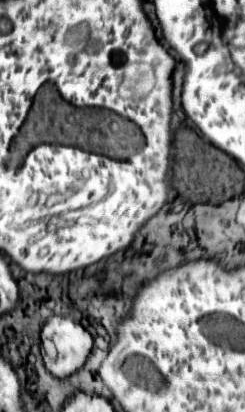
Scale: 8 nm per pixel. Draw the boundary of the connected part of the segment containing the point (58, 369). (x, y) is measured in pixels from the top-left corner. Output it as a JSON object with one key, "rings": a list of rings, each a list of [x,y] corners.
{"rings":[[[50,317],[42,329],[44,363],[58,379],[76,373],[86,363],[92,347],[92,335],[74,319]]]}

